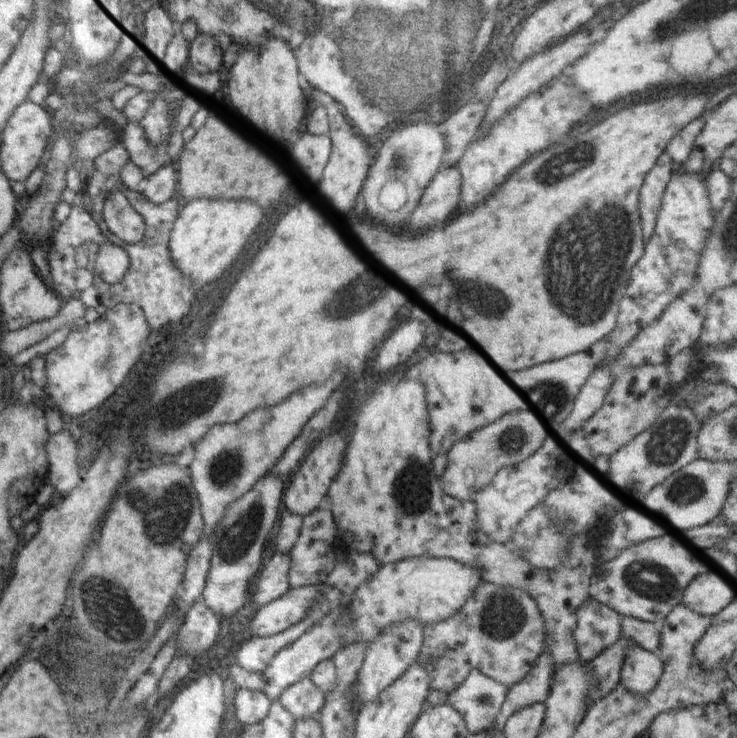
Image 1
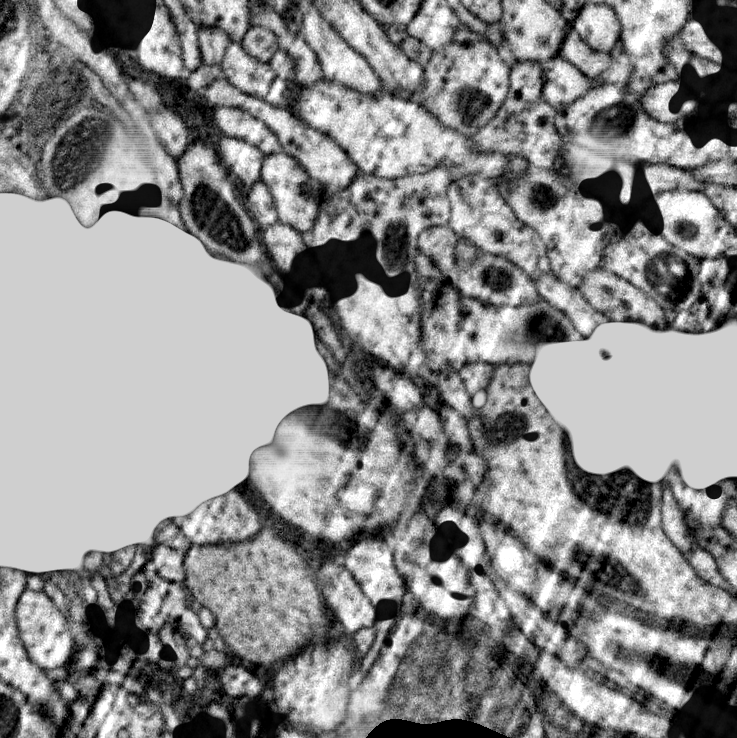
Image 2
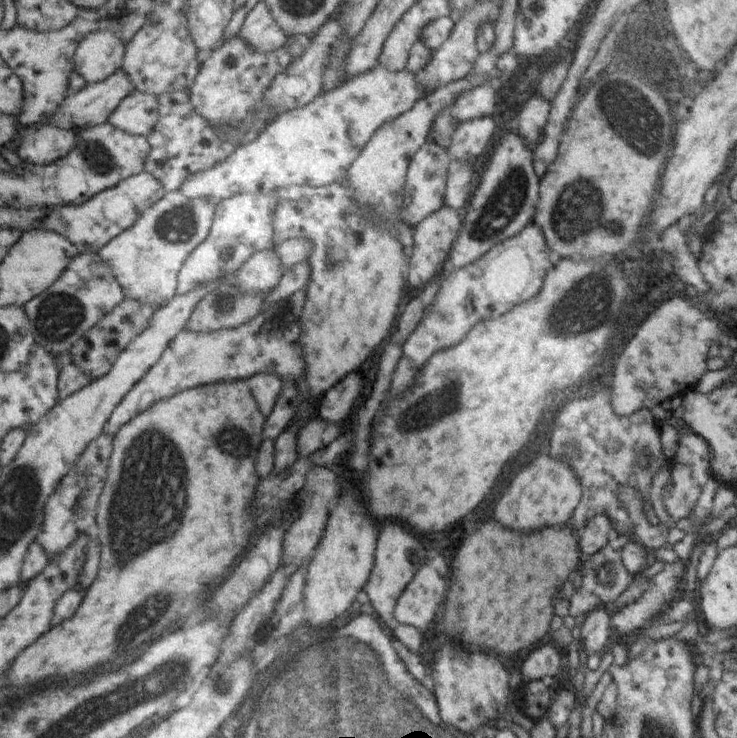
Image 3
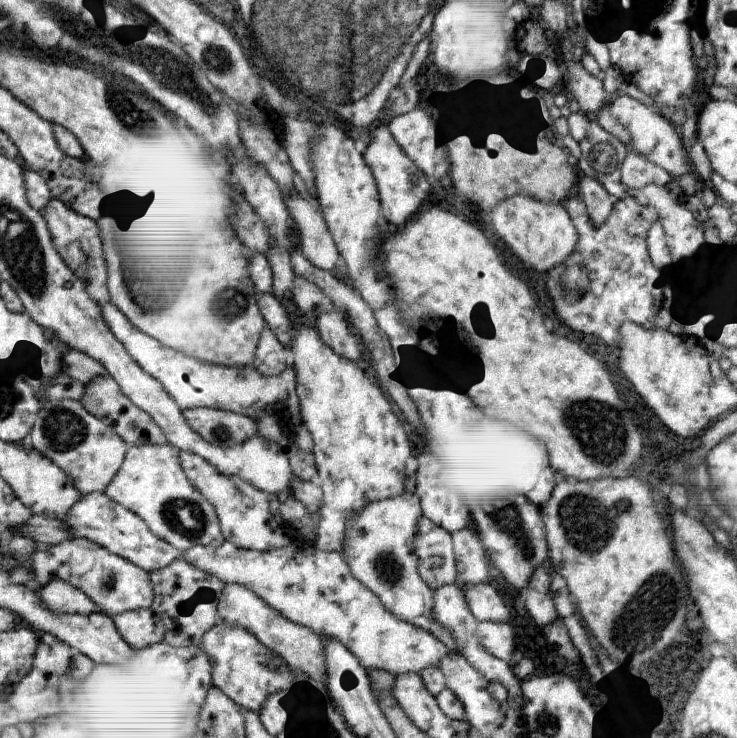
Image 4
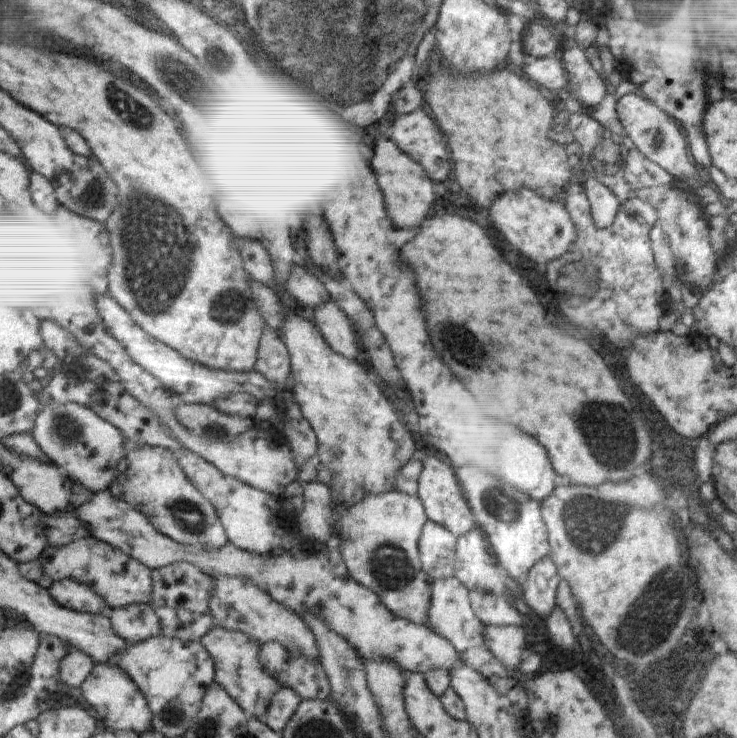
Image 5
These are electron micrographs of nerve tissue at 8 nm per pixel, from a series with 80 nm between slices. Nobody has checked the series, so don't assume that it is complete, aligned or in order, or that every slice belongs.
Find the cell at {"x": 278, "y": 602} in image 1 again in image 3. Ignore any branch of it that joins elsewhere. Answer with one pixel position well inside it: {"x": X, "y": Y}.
{"x": 481, "y": 100}

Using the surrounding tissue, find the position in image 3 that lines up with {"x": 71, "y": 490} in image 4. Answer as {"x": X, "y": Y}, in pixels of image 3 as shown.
{"x": 67, "y": 256}

